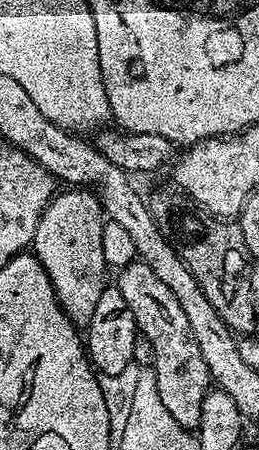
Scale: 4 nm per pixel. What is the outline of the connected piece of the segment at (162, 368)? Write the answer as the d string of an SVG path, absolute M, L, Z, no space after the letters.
M136 259L125 265L117 277L116 287L120 295L124 295L128 311L132 311L132 319L138 324L139 334L152 343L152 368L160 403L164 403L168 415L172 415L172 419L176 419L182 429L197 430L201 421L201 404L212 389L212 380L208 366L190 333L183 308L167 284L142 260Z

